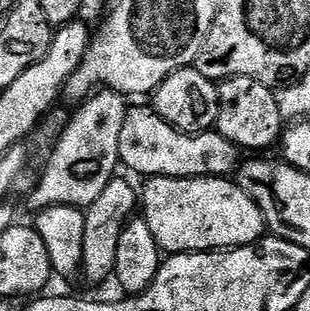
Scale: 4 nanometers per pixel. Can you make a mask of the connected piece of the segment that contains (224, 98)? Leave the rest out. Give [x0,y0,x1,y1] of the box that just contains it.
[216,78,284,154]

